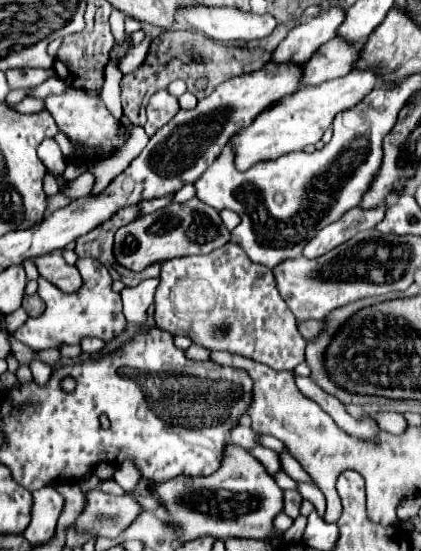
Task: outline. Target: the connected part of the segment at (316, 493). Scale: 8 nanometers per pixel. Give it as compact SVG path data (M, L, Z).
M298 482L298 492L300 492L304 498L308 498L308 500L314 504L318 516L324 518L324 512L326 510L326 498L324 498L324 494L322 494L316 486L304 484L304 482Z

